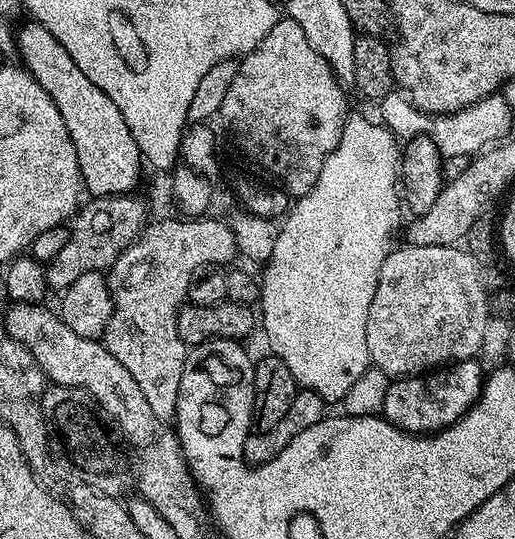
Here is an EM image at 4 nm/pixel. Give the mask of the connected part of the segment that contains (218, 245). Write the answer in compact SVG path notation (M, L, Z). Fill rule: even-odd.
M214 216L199 218L165 218L162 222L150 221L141 235L115 260L115 264L107 271L109 291L113 297L111 320L103 335L105 346L131 372L135 384L143 392L151 412L159 416L159 420L172 423L177 417L177 401L179 400L179 380L183 380L183 368L187 357L187 347L179 336L177 313L186 305L189 296L191 276L204 266L224 267L233 257L238 257L236 238L228 221L220 222Z

